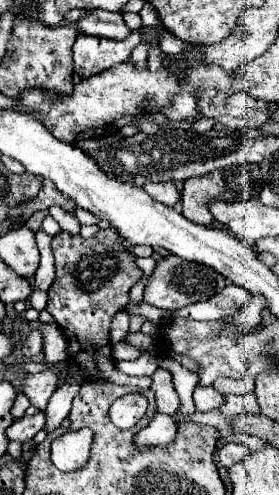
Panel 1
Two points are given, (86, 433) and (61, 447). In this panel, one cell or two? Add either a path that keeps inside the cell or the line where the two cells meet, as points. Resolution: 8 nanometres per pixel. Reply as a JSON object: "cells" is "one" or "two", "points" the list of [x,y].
{"cells":"one","points":[[74,446]]}

